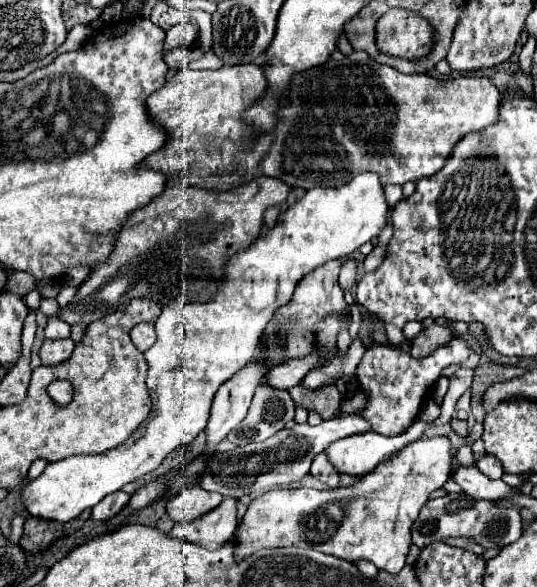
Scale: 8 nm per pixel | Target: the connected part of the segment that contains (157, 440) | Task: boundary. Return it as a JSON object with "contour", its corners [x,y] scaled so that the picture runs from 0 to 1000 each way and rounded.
{"contour":[[[678,293],[678,296],[663,300],[659,307],[652,307],[648,313],[629,317],[629,320],[592,320],[592,317],[588,317],[588,320],[574,324],[559,341],[551,341],[533,361],[521,361],[514,385],[503,388],[495,402],[480,402],[462,422],[443,426],[443,429],[432,436],[432,443],[421,446],[421,457],[417,457],[417,474],[421,474],[421,477],[417,477],[417,487],[402,497],[402,504],[399,504],[391,514],[380,514],[380,518],[372,518],[372,514],[343,514],[337,501],[313,511],[313,514],[305,514],[298,538],[291,542],[291,569],[294,569],[294,579],[291,579],[291,586],[287,586],[279,596],[268,600],[272,617],[276,617],[276,624],[279,624],[279,627],[276,627],[272,658],[276,658],[276,668],[283,671],[283,702],[276,705],[276,712],[246,736],[246,743],[242,743],[235,753],[227,753],[223,760],[216,760],[216,763],[209,763],[209,767],[201,767],[201,770],[190,770],[190,773],[145,773],[145,777],[130,777],[130,780],[112,784],[112,787],[93,787],[93,790],[86,794],[86,801],[82,801],[71,814],[52,818],[52,821],[41,828],[41,835],[37,835],[41,865],[45,865],[56,879],[67,879],[67,882],[104,886],[104,889],[130,889],[130,886],[145,882],[160,865],[175,865],[194,845],[201,845],[201,842],[223,835],[231,825],[250,821],[253,814],[261,814],[261,811],[268,811],[268,807],[283,804],[287,797],[294,797],[298,787],[302,787],[324,763],[343,760],[343,756],[354,756],[354,753],[384,729],[384,722],[387,722],[387,695],[395,692],[395,675],[402,671],[402,661],[410,661],[410,654],[417,654],[417,647],[425,647],[425,641],[432,641],[432,634],[439,634],[439,627],[447,627],[447,620],[454,620],[454,613],[466,613],[466,610],[477,603],[477,593],[480,593],[480,586],[484,586],[484,576],[488,576],[488,566],[492,566],[495,552],[507,545],[510,532],[514,532],[521,521],[529,521],[529,518],[536,518],[536,514],[544,511],[544,501],[547,501],[555,480],[559,480],[570,467],[577,467],[581,460],[588,460],[592,453],[607,450],[611,443],[644,440],[648,433],[663,429],[678,412],[689,412],[689,409],[693,409],[696,402],[704,402],[708,392],[719,385],[719,368],[723,368],[723,348],[719,348],[719,337],[715,337],[715,317],[708,313],[704,296],[696,296],[696,293]]]}

